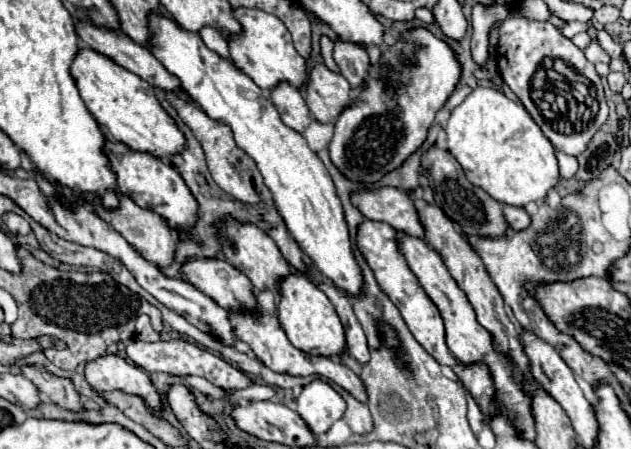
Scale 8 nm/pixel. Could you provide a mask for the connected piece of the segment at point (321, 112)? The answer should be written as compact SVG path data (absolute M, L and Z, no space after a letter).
M317 63L309 71L305 103L319 123L333 123L337 115L351 103L351 85L341 73Z

